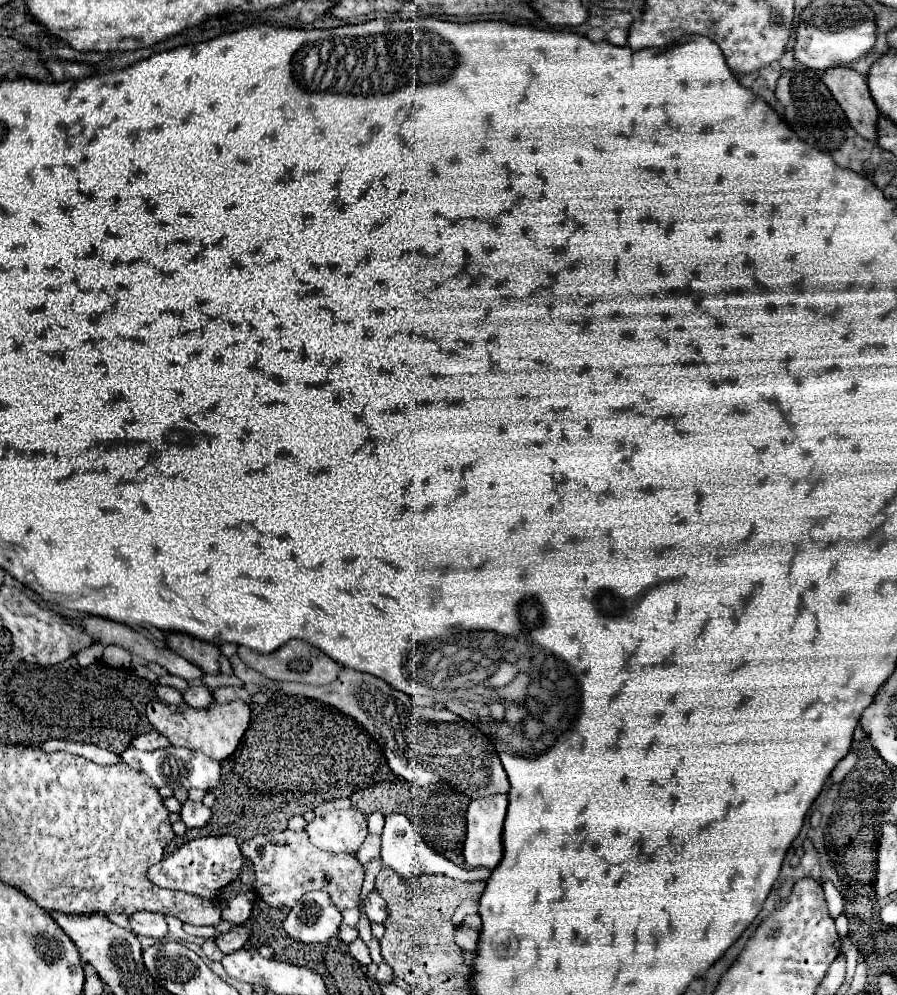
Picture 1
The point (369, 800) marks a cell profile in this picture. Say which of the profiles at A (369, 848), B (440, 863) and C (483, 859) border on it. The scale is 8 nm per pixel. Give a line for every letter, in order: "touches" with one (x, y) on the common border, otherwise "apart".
A: apart
B: touches (419, 834)
C: touches (464, 835)

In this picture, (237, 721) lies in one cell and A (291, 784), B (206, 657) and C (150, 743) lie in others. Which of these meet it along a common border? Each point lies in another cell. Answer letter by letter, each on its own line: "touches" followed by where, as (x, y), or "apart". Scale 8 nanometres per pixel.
A: touches (248, 725)
B: apart
C: touches (162, 735)

